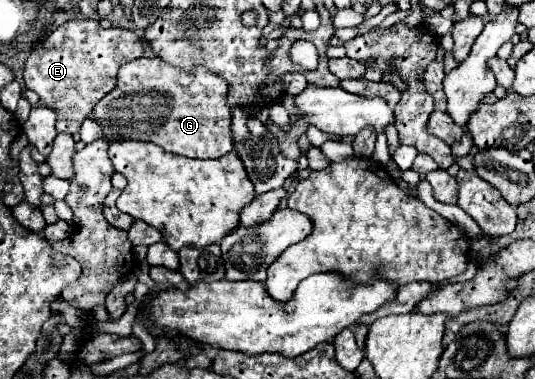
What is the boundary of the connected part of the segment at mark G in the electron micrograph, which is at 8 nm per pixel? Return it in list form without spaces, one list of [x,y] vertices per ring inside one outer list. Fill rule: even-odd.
[[[137,58],[119,68],[115,88],[105,94],[93,108],[91,118],[103,126],[103,140],[143,140],[161,146],[167,152],[189,158],[219,158],[233,148],[231,138],[231,110],[225,104],[227,82],[219,80],[207,68],[193,68],[191,72],[165,64],[159,58]]]

